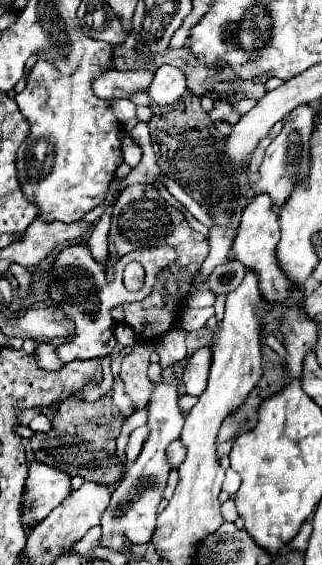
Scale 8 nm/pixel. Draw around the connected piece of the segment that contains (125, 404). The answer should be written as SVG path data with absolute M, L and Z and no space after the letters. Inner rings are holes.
M115 378L115 386L113 386L113 402L119 406L123 416L129 416L133 410L133 400L123 392L123 380Z

